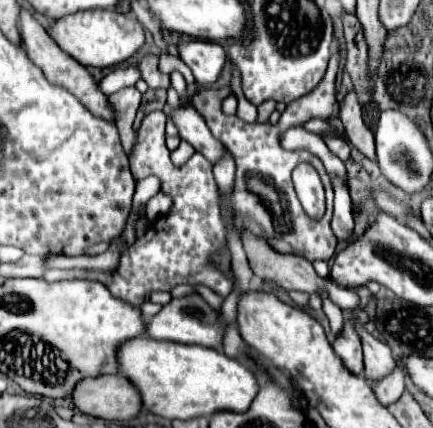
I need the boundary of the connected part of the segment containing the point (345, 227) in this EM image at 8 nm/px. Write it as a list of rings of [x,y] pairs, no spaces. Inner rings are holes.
[[[332,176],[334,186],[334,216],[332,216],[332,230],[338,238],[348,238],[354,230],[352,218],[352,200],[348,194],[348,184],[342,182],[340,176]]]

